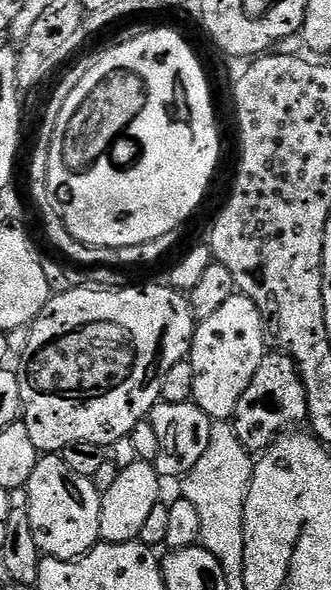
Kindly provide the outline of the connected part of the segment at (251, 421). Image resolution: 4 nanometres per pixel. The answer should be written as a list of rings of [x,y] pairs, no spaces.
[[[269,351],[250,378],[250,386],[238,398],[234,427],[244,449],[253,454],[265,452],[277,436],[303,425],[308,419],[306,386],[296,361],[284,352]]]

